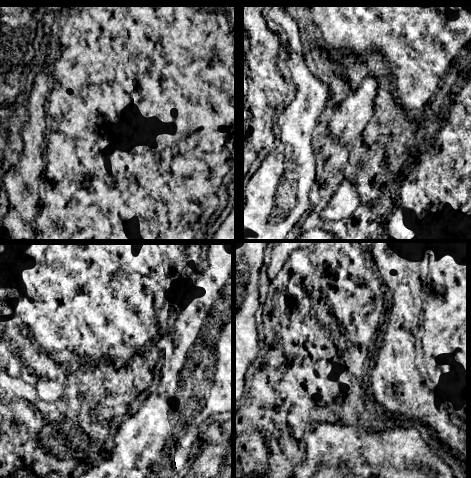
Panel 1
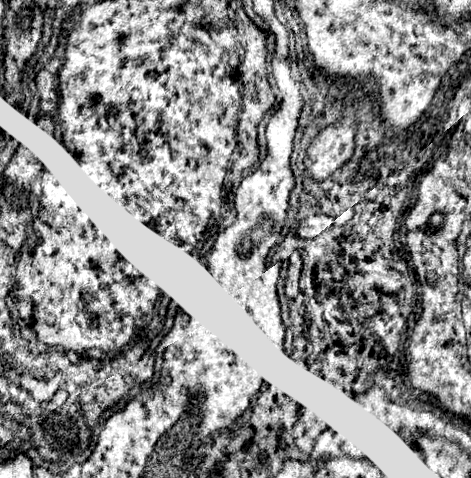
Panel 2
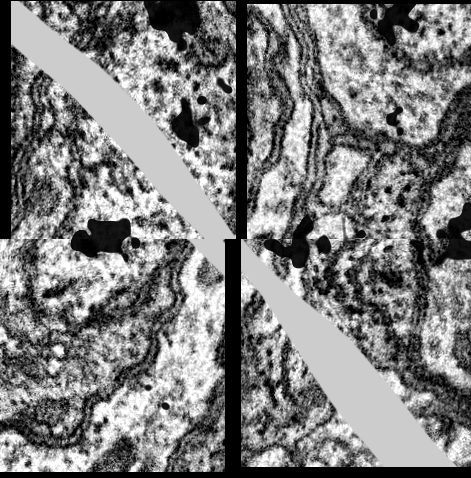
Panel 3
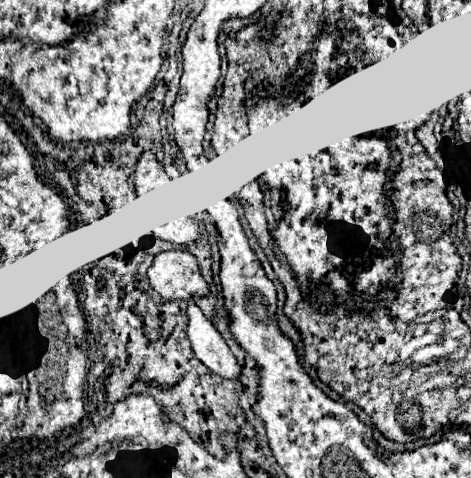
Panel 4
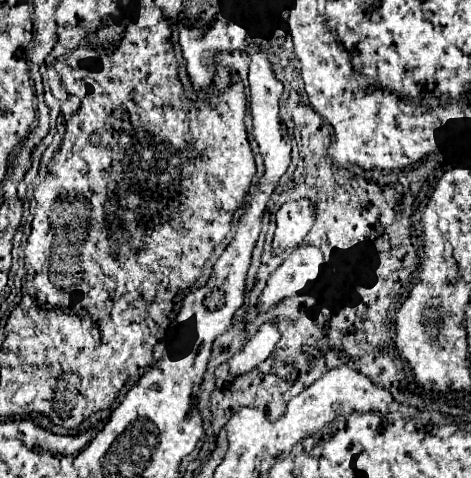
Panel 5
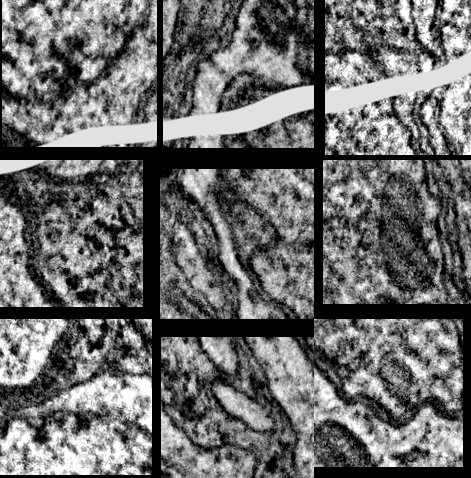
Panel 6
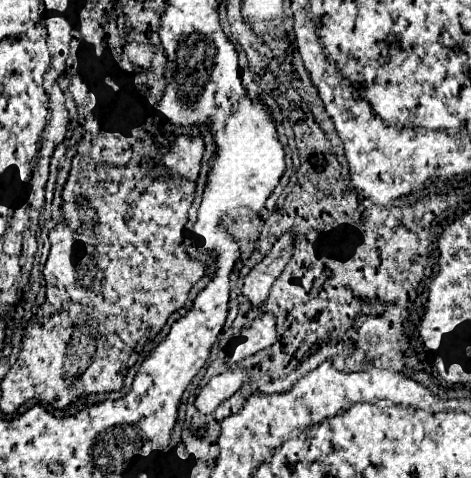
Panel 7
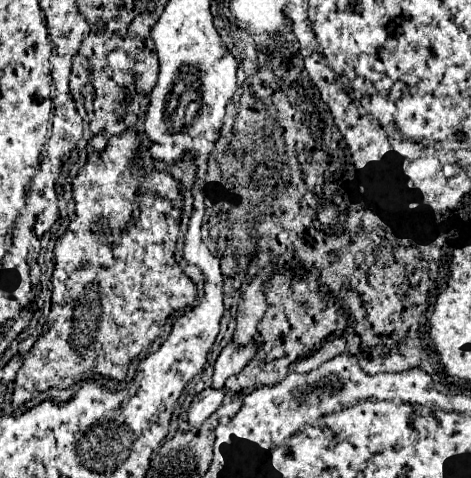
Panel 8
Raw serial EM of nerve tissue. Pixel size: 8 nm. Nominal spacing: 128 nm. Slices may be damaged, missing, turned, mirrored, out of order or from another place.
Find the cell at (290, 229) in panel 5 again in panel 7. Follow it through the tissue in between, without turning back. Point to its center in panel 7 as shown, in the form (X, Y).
(259, 280)

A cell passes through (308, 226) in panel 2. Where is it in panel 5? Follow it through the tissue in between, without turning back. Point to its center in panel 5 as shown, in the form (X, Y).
(296, 277)

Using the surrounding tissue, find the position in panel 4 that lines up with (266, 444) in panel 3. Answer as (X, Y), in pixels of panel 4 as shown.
(197, 452)

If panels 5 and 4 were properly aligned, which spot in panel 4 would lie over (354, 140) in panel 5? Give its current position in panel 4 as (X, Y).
(107, 119)

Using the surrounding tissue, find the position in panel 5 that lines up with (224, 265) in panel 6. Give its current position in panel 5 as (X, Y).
(250, 249)

